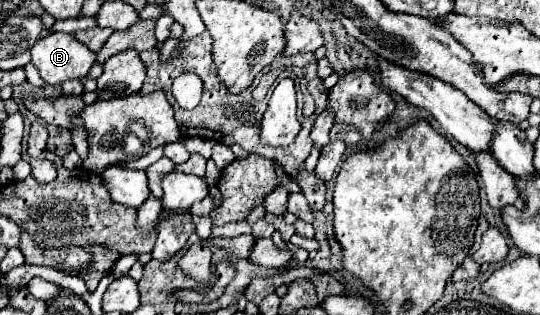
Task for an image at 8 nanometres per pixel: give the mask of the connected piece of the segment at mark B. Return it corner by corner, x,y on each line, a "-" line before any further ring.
49,33
47,37
39,39
31,49
31,63
37,67
41,79
49,85
59,85
71,79
83,79
91,65
95,63
95,53
89,51
83,43
79,43
73,35
67,33

